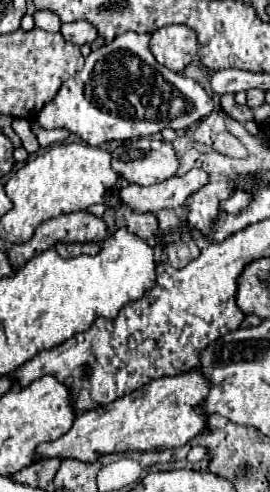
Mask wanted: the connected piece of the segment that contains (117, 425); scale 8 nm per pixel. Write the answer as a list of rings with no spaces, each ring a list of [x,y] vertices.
[[[199,371],[181,373],[177,377],[163,377],[149,381],[149,385],[127,393],[113,403],[79,413],[73,427],[51,443],[41,443],[37,455],[41,459],[77,459],[85,463],[95,463],[107,453],[127,453],[127,451],[165,451],[185,445],[195,435],[203,433],[207,425],[207,415],[195,413],[195,405],[205,399],[209,391],[209,381],[201,377]]]

